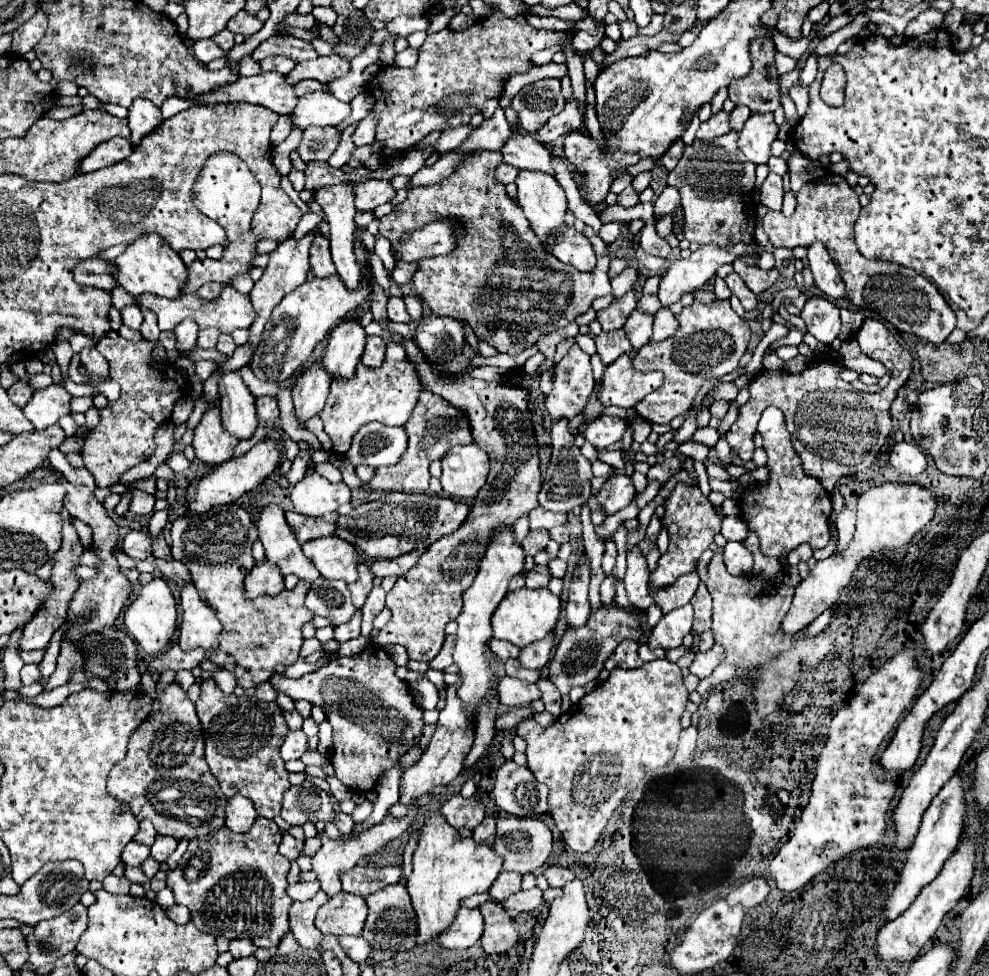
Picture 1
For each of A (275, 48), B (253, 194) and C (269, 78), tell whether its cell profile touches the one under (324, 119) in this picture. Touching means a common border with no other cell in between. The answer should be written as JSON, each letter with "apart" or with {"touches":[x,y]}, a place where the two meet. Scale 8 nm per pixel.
{"A":"apart","B":"apart","C":{"touches":[293,107]}}

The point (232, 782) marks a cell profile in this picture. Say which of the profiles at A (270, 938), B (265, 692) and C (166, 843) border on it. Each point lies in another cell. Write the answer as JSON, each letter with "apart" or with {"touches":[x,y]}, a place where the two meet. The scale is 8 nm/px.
{"A":{"touches":[266,818]},"B":{"touches":[264,700]},"C":"apart"}

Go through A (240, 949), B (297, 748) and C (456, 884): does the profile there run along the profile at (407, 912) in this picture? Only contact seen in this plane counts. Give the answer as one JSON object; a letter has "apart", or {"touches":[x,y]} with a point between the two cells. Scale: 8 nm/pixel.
{"A":"apart","B":"apart","C":{"touches":[414,912]}}

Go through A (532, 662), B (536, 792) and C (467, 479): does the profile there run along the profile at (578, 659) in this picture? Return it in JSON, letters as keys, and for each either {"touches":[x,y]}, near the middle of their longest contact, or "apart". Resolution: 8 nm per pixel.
{"A":{"touches":[549,659]},"B":"apart","C":"apart"}

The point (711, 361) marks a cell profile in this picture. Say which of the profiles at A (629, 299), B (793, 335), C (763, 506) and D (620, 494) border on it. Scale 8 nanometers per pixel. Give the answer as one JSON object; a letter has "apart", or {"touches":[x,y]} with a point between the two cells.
{"A":"apart","B":"apart","C":"apart","D":"apart"}

